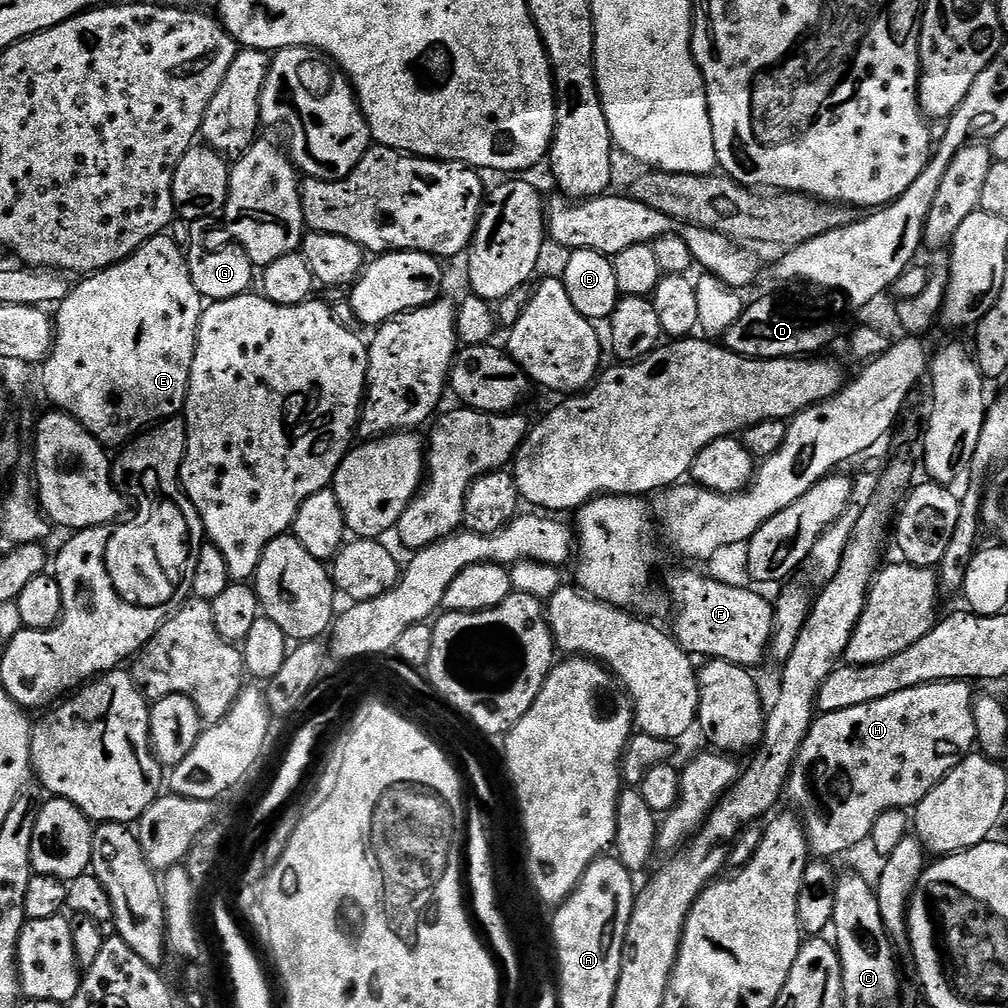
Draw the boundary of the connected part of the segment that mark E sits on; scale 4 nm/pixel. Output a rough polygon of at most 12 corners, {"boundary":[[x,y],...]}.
{"boundary":[[168,234],[85,275],[39,369],[124,446],[184,410],[206,304]]}

